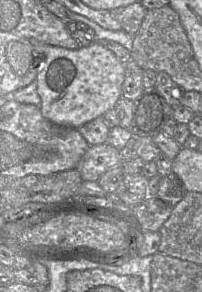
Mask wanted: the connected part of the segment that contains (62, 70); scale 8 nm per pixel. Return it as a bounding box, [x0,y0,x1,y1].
[29,38,125,129]

